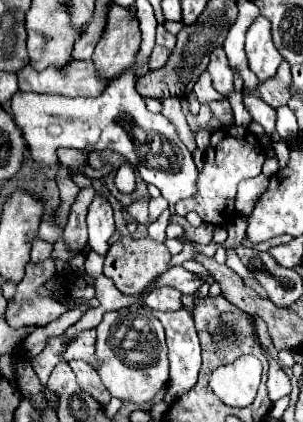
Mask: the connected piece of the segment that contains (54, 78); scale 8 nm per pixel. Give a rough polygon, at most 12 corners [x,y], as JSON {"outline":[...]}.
{"outline":[[93,59],[71,61],[65,71],[17,71],[19,89],[97,97],[107,81]]}

